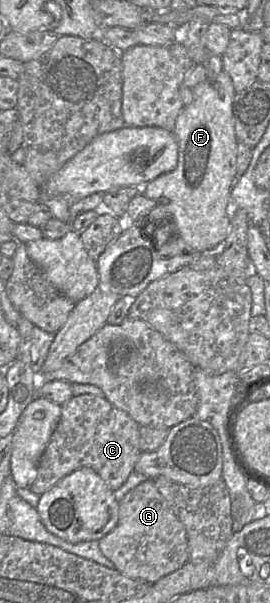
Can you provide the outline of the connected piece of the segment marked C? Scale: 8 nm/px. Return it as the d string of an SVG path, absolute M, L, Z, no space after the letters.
M73 396L61 406L60 419L40 457L30 490L40 496L63 477L82 467L92 468L111 490L118 490L135 470L142 453L139 428L134 419L105 397Z

